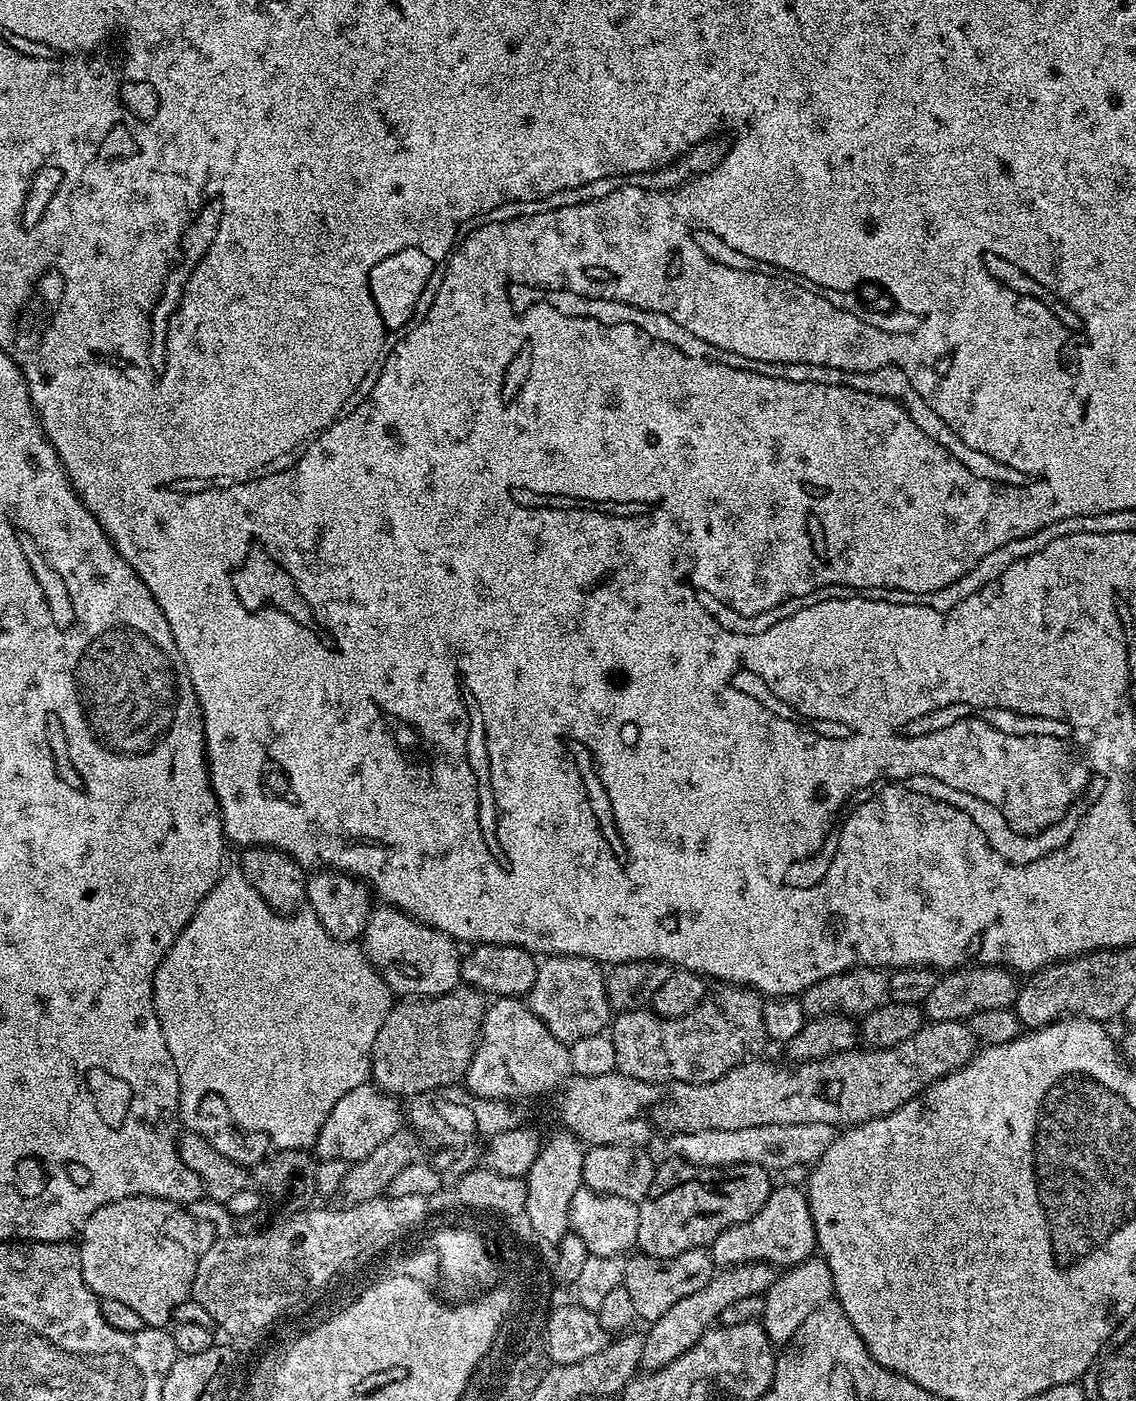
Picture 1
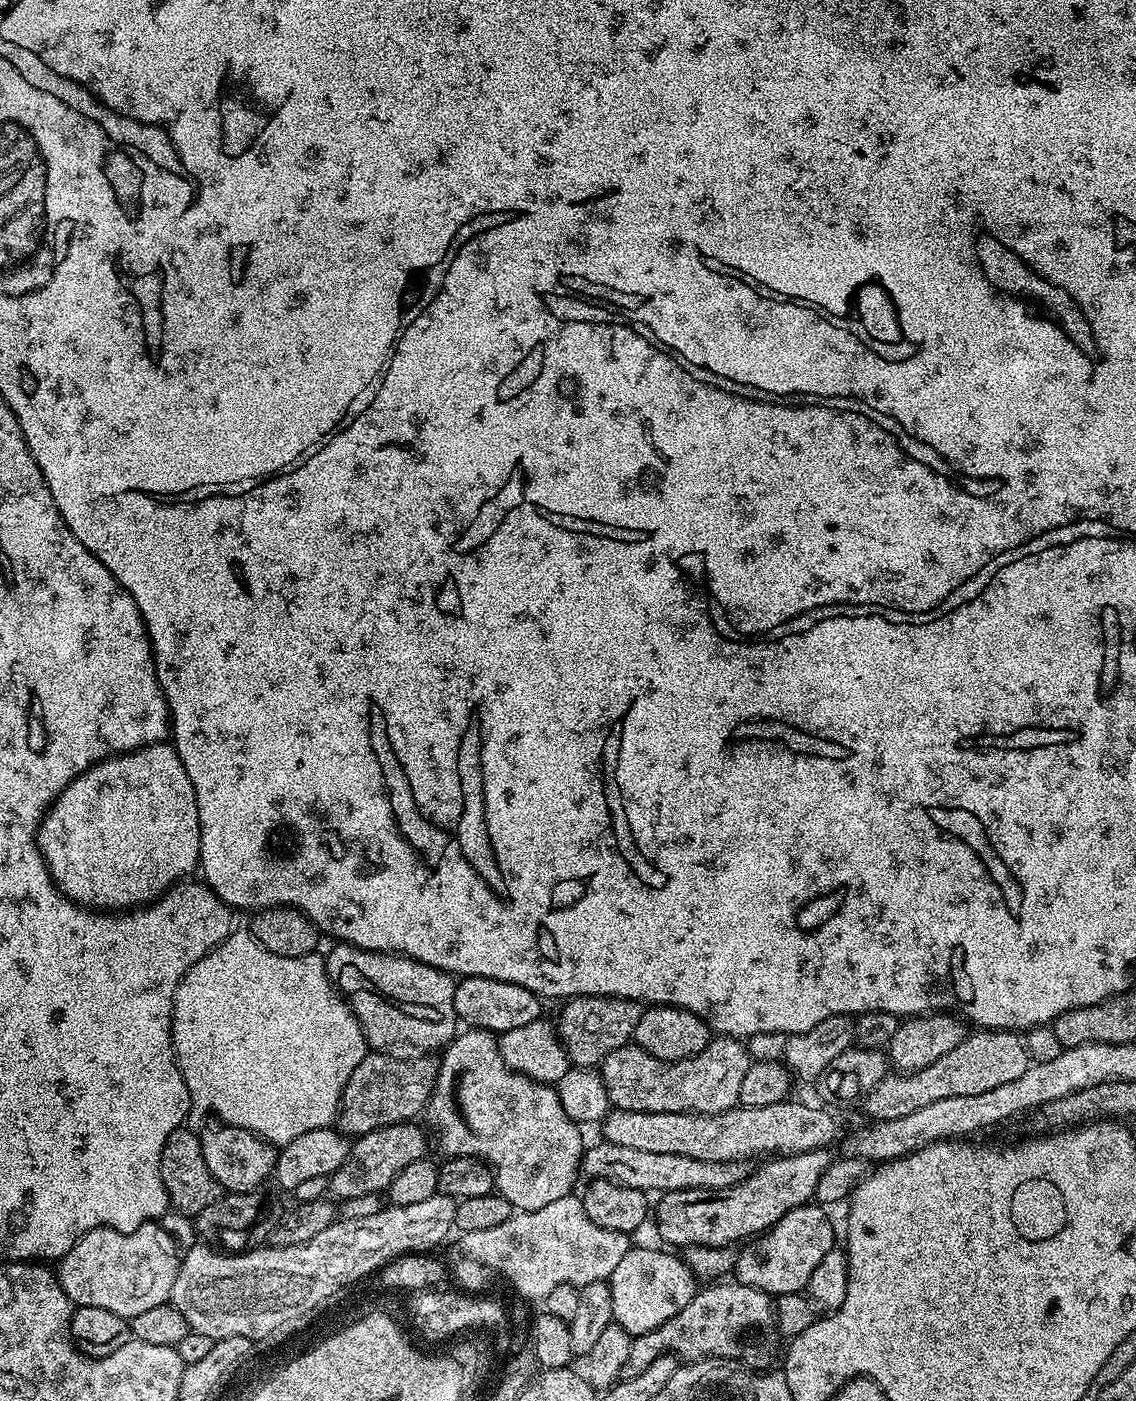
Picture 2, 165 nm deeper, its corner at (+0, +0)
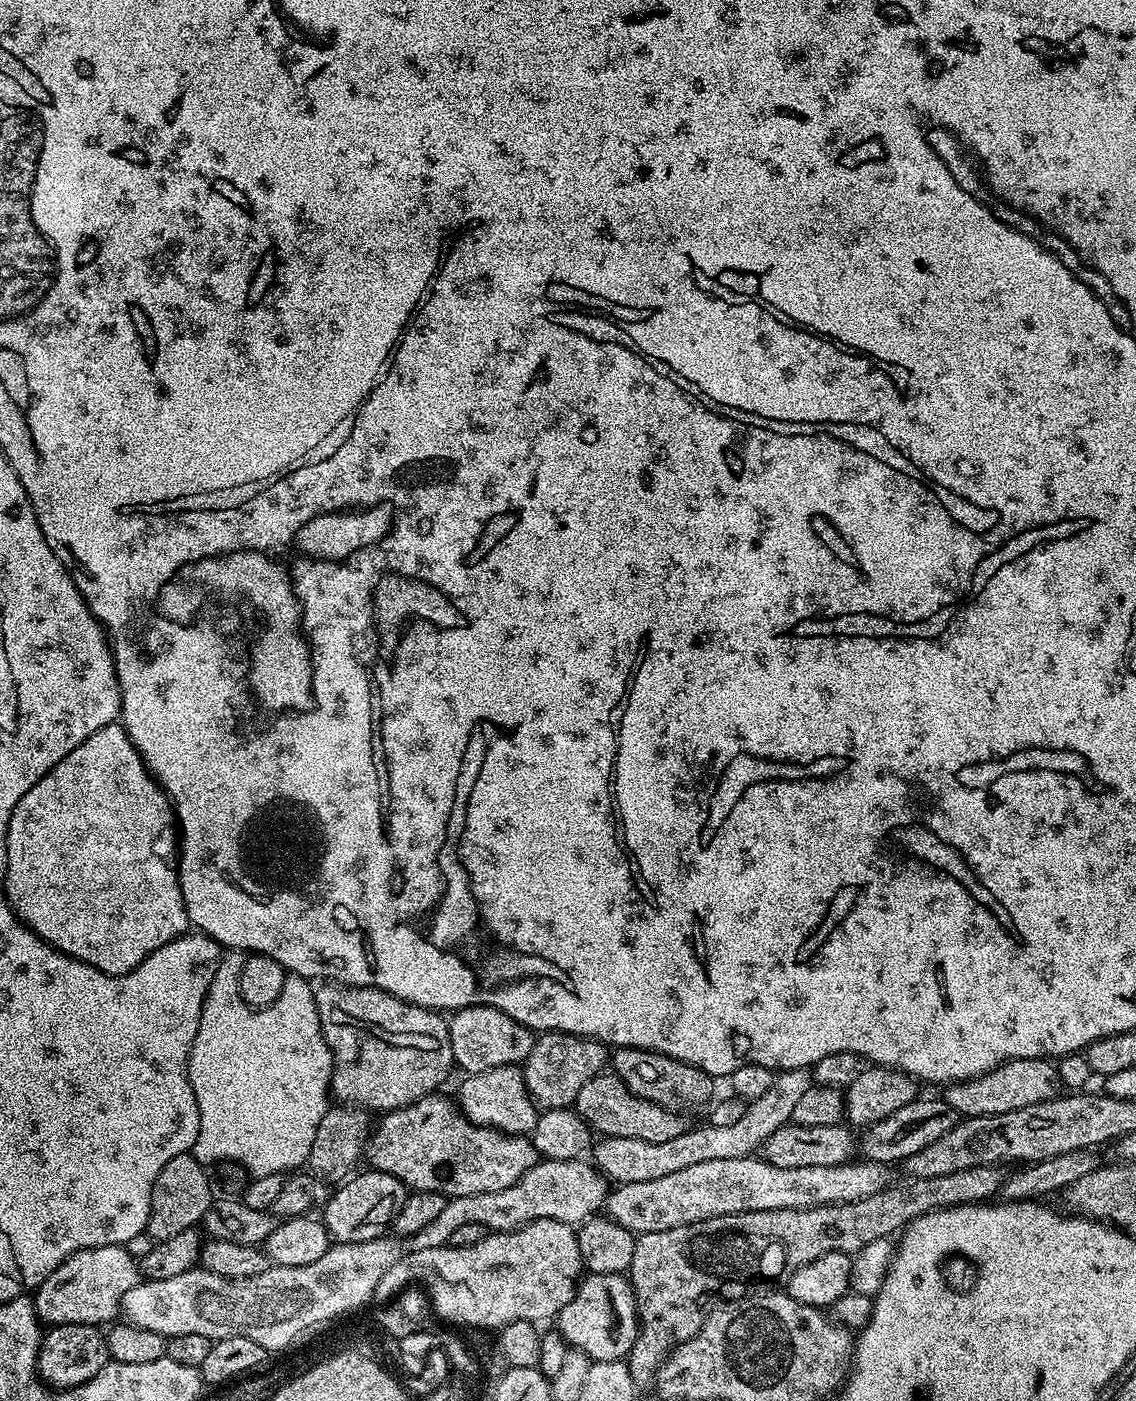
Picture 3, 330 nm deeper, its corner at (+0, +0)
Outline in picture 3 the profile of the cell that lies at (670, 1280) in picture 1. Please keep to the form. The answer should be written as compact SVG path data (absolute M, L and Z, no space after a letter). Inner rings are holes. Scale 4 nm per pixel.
M588 1274L576 1285L576 1292L562 1306L555 1317L555 1327L569 1345L577 1352L584 1352L593 1362L598 1360L624 1360L632 1351L636 1335L640 1332L640 1320L636 1317L636 1296L632 1293L632 1282L624 1274Z

